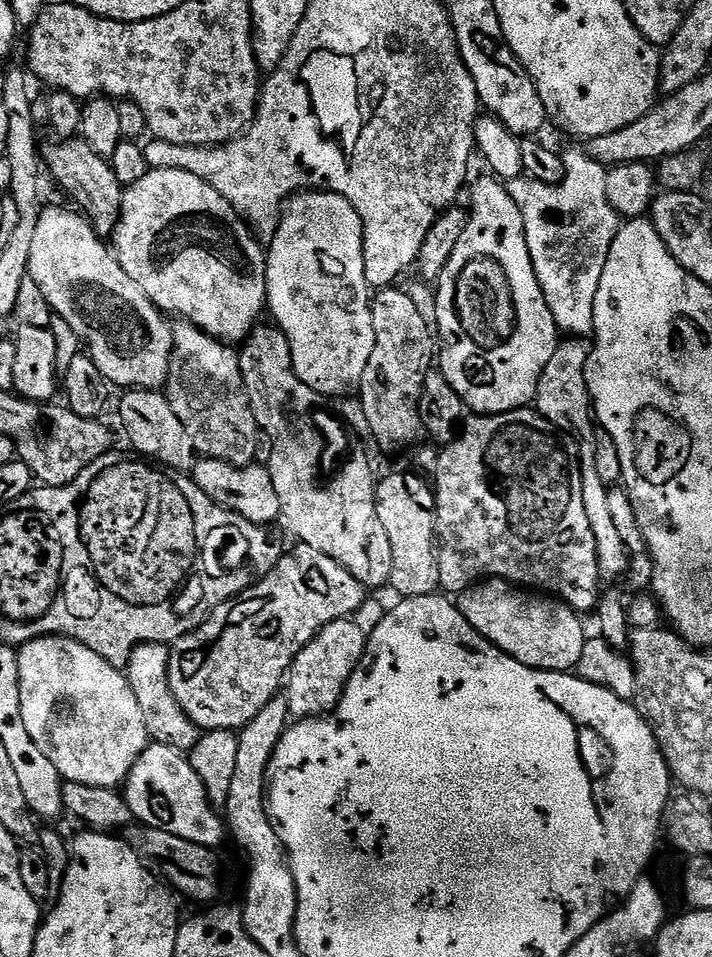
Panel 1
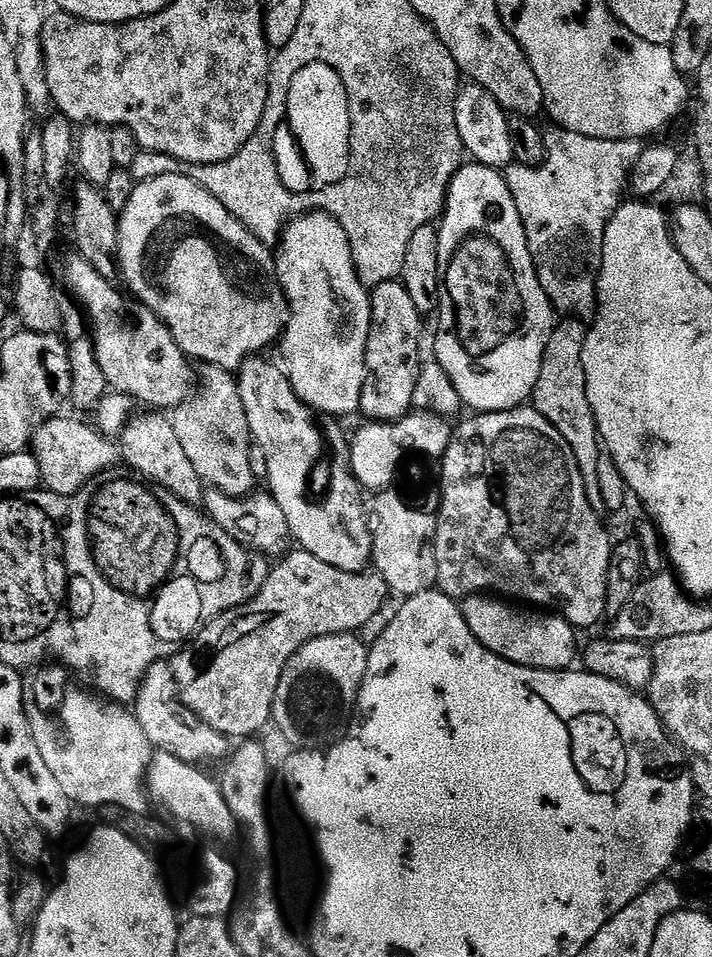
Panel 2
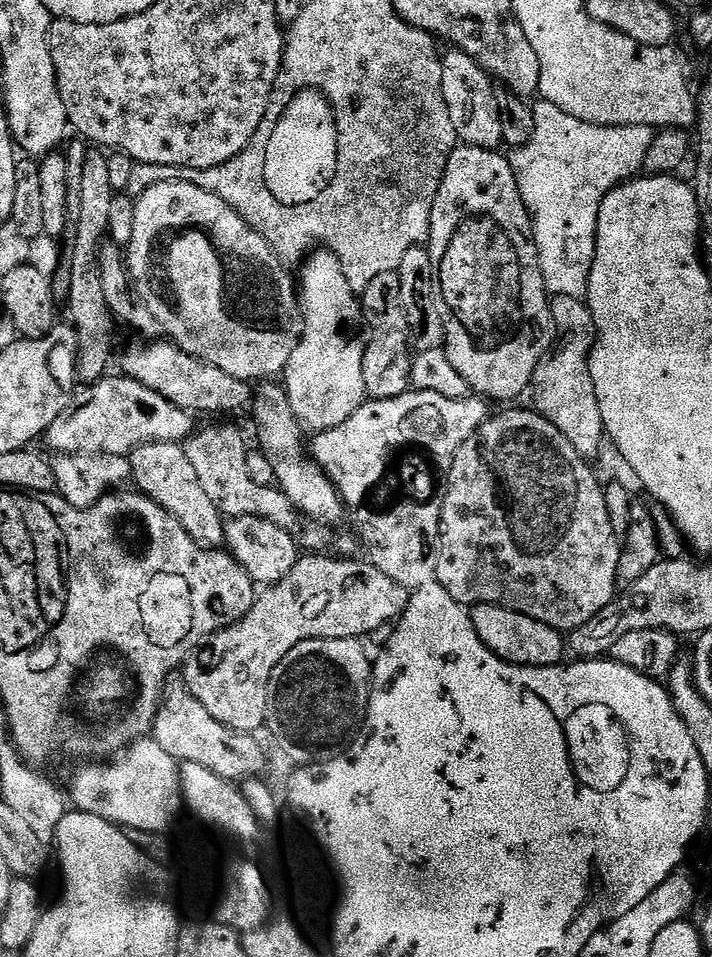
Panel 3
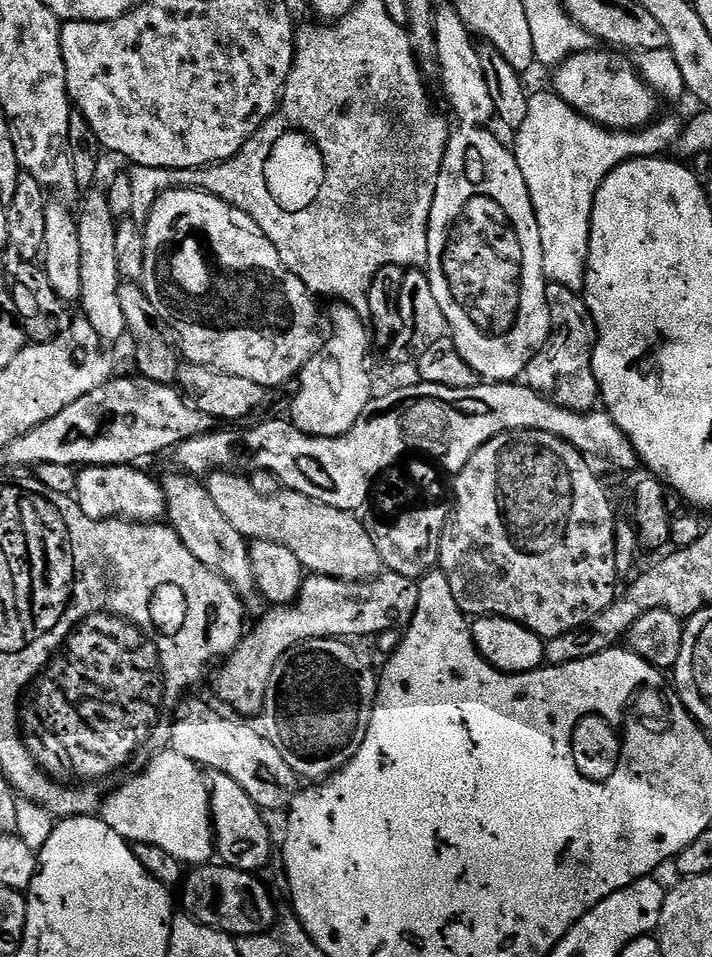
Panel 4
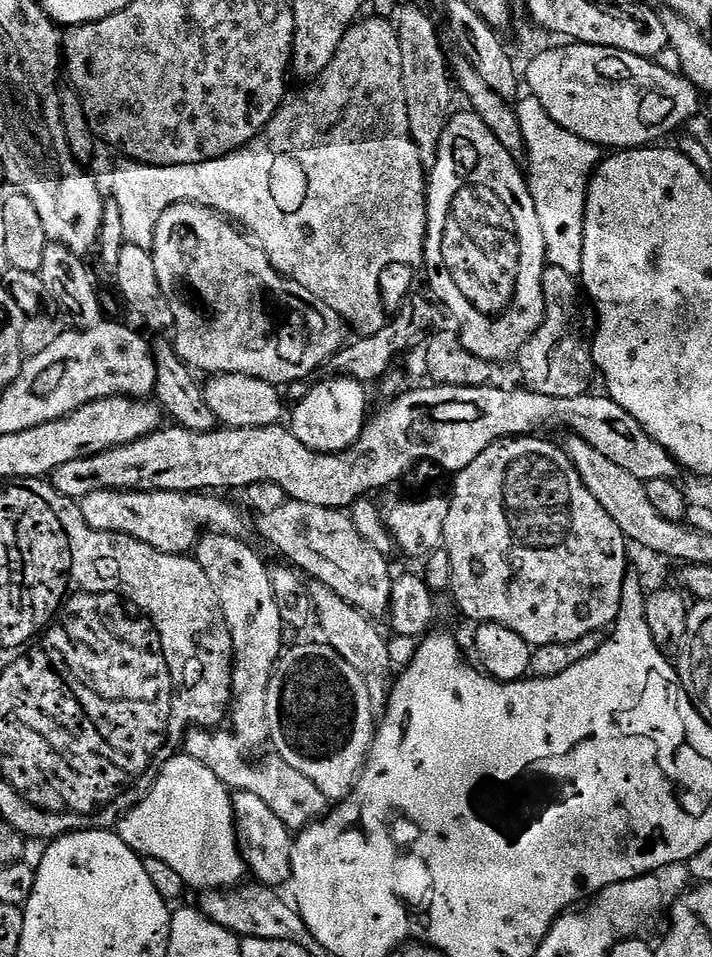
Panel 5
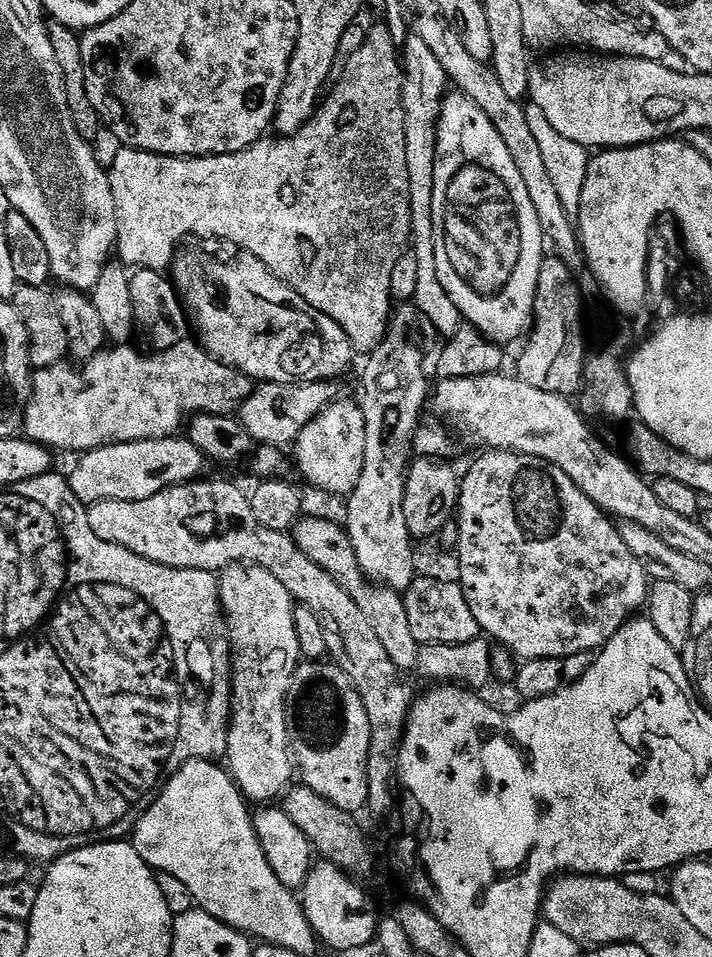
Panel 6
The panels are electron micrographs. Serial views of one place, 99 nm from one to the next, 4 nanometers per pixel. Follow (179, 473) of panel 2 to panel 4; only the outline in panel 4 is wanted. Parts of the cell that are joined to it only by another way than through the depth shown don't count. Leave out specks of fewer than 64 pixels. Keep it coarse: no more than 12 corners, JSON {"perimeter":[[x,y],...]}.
{"perimeter":[[197,477],[162,480],[170,527],[241,597],[256,579],[249,541]]}

